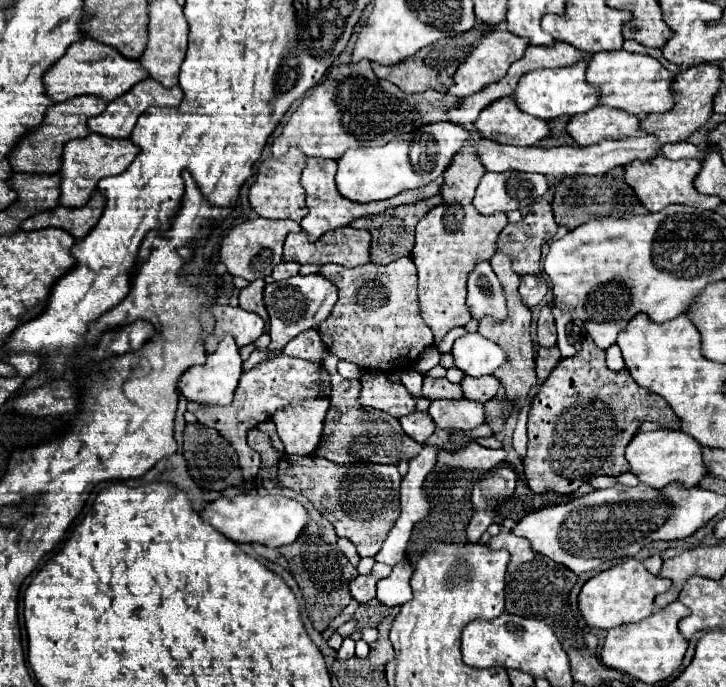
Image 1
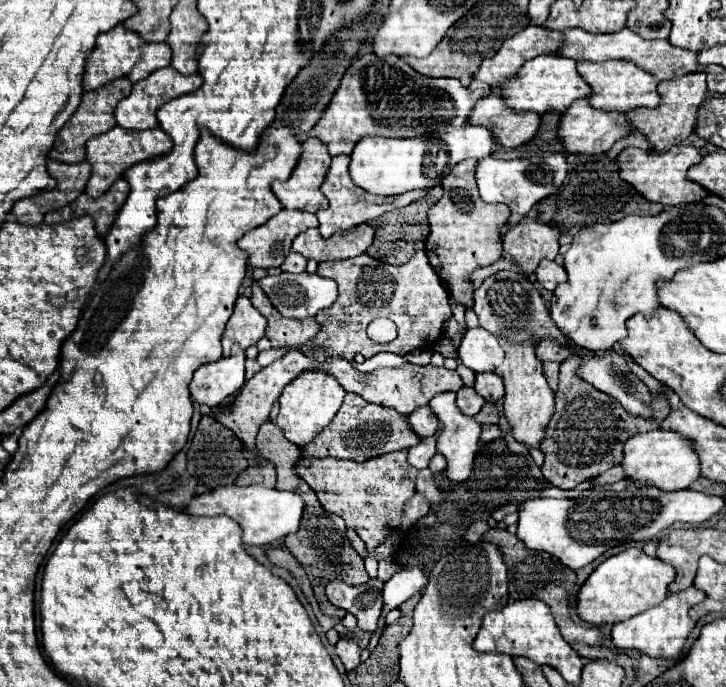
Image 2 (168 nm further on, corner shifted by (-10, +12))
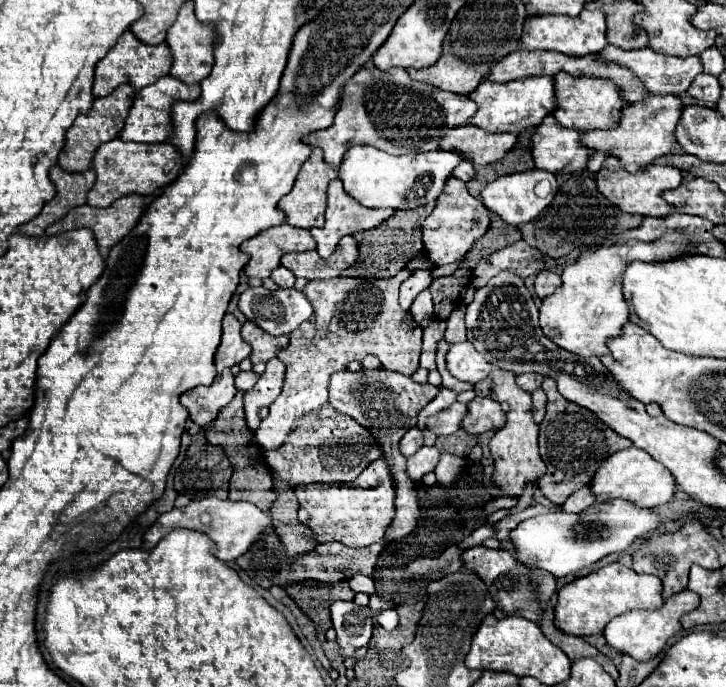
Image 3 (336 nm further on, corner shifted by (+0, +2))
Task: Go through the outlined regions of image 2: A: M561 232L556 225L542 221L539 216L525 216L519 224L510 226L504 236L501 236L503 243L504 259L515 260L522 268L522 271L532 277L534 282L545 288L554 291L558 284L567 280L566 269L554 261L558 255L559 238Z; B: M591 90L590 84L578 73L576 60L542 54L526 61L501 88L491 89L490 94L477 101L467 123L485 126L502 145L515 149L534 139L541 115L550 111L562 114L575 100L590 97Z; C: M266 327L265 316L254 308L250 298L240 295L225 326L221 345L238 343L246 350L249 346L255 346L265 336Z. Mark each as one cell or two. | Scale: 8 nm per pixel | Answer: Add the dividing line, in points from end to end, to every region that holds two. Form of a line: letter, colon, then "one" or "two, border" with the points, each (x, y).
A: two, border (553, 261), (542, 259), (537, 264), (532, 273), (533, 275)
B: two, border (500, 88), (500, 93), (509, 107), (516, 111), (533, 111), (540, 115)
C: one

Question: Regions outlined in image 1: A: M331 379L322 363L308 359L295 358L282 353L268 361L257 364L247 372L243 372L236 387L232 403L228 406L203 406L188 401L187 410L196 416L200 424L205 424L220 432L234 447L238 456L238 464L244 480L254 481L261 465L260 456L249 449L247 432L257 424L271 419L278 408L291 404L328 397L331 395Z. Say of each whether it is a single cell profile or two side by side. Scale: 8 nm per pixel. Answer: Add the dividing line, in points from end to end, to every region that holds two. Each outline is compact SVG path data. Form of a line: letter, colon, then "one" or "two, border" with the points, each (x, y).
A: one

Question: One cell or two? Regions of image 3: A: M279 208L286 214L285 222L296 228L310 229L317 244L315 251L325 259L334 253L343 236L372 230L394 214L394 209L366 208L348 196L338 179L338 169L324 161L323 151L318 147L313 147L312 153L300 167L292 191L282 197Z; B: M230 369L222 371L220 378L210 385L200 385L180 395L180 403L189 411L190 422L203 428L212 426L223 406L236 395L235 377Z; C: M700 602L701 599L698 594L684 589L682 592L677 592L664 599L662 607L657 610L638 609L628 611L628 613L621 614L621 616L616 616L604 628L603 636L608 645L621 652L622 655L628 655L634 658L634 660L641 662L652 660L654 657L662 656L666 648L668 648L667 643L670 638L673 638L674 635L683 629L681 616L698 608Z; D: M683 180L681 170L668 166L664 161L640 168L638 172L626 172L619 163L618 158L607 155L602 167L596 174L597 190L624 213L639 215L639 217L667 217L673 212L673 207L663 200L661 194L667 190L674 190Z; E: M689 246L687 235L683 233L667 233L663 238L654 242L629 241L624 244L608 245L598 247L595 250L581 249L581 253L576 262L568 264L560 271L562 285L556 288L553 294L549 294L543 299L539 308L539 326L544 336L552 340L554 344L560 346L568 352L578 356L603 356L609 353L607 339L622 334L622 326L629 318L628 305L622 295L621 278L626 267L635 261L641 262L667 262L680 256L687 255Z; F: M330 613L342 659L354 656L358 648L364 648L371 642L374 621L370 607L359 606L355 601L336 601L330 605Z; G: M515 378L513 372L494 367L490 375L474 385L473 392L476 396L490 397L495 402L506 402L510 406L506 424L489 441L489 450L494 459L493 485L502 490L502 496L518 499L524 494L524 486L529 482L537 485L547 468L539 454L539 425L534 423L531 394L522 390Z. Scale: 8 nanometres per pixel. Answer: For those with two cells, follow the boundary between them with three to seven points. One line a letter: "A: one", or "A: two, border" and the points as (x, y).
A: two, border (337, 179), (334, 179), (327, 186), (324, 225), (310, 229)
B: one
C: one
D: one
E: one
F: one
G: one

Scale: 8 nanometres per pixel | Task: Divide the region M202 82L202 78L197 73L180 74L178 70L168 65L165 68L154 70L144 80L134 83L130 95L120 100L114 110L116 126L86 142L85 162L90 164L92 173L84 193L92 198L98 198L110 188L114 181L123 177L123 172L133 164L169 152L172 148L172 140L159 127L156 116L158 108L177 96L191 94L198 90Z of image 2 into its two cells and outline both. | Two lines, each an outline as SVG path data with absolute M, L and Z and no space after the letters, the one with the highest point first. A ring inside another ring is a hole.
M168 65L165 68L154 70L144 80L134 83L129 96L120 100L114 110L116 125L127 130L148 130L159 127L156 113L159 106L163 103L173 100L183 94L191 94L202 86L202 78L197 73L192 75L180 74L178 70Z
M116 125L111 130L108 130L108 132L100 136L94 136L94 139L86 142L85 162L90 164L92 173L84 193L92 198L98 198L98 196L101 196L110 188L114 181L123 177L123 172L127 168L137 164L137 162L141 162L143 159L152 159L161 156L161 154L166 154L171 148L172 140L160 127L137 131L127 130Z

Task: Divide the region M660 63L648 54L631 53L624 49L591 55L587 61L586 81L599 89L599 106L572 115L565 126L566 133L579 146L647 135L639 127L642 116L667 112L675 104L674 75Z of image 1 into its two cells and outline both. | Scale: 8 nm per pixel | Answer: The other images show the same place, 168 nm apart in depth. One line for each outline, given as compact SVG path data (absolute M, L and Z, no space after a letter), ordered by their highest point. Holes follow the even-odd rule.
M624 49L598 52L587 61L586 81L600 92L599 105L645 116L650 113L667 112L675 104L674 75L648 54L631 53Z
M599 105L588 112L572 115L565 130L577 145L591 146L608 140L647 135L639 127L641 119L642 116L633 116L616 108Z

